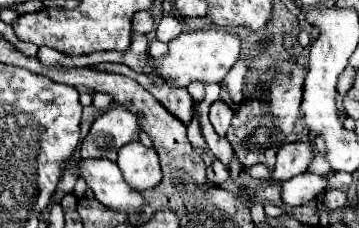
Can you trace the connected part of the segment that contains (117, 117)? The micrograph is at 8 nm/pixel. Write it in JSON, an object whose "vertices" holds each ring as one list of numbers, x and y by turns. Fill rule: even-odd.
{"vertices":[[116,107,100,115,94,125,90,127,90,133,80,145,82,159,112,159,116,161,116,151,130,143,138,141,142,127,138,125,138,115]]}

